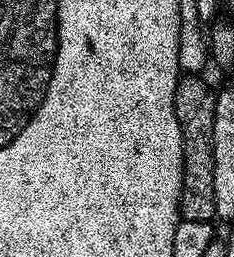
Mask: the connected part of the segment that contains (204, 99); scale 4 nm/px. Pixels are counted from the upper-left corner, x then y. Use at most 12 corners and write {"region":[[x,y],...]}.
{"region":[[176,85],[183,220],[212,222],[216,90]]}

